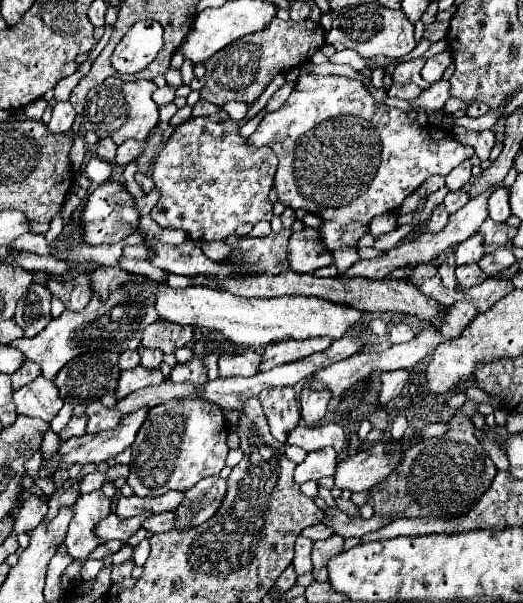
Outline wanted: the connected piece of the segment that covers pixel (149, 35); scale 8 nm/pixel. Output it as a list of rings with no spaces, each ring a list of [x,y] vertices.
[[[137,21],[115,47],[111,65],[119,73],[137,73],[145,69],[163,49],[163,27],[157,21]]]

